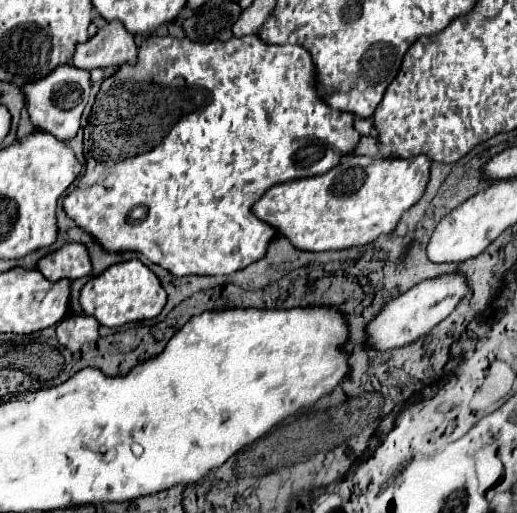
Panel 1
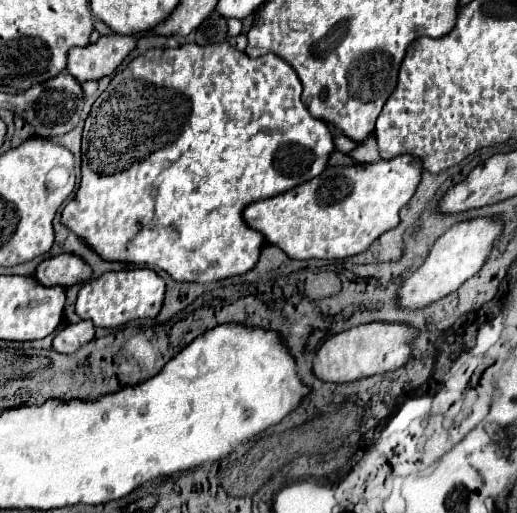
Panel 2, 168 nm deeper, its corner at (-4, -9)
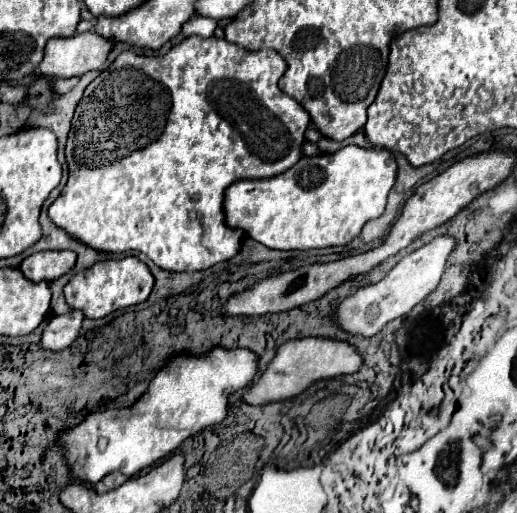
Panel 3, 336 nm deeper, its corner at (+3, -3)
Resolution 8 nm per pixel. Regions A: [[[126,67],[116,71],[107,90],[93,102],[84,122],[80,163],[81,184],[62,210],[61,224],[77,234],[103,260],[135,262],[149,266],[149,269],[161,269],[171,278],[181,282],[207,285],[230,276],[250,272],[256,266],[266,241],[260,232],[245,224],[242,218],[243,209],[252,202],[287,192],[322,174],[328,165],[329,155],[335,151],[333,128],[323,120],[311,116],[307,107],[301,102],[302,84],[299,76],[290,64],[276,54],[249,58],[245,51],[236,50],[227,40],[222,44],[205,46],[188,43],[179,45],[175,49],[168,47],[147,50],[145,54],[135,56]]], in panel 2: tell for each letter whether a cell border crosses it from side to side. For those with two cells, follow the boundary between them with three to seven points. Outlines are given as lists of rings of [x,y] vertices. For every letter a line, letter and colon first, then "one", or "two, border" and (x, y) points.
A: one

